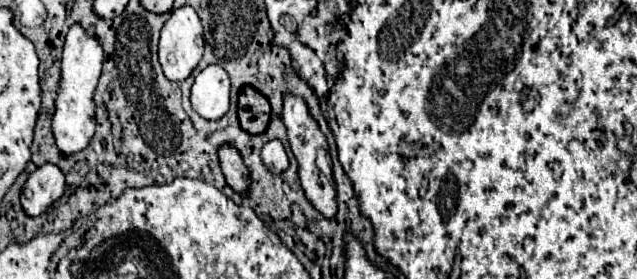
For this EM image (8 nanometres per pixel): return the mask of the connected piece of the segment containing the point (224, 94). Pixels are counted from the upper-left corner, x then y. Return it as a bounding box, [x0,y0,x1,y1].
[191,66,229,120]

